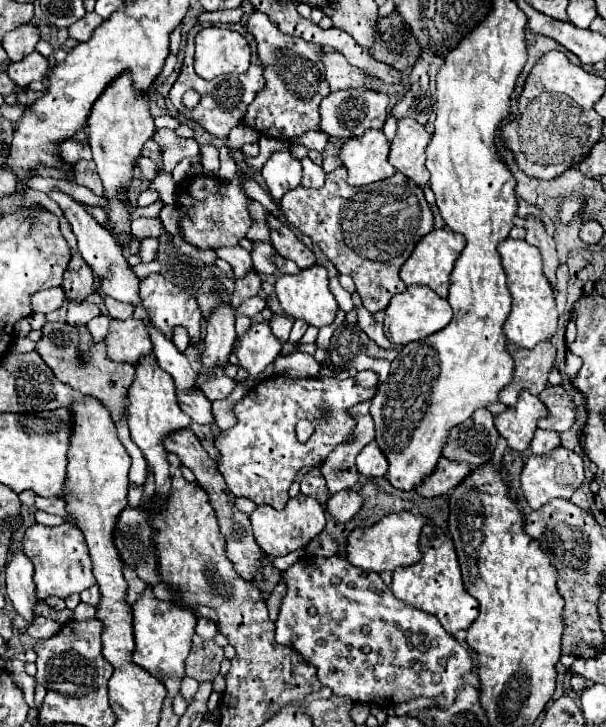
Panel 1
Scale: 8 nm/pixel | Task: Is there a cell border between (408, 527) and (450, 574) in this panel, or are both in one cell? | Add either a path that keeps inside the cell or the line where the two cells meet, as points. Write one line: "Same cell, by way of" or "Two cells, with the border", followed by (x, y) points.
Two cells, with the border (392, 572), (396, 568), (413, 566), (415, 563), (421, 562), (423, 554), (419, 547), (420, 534), (422, 528), (429, 521)

